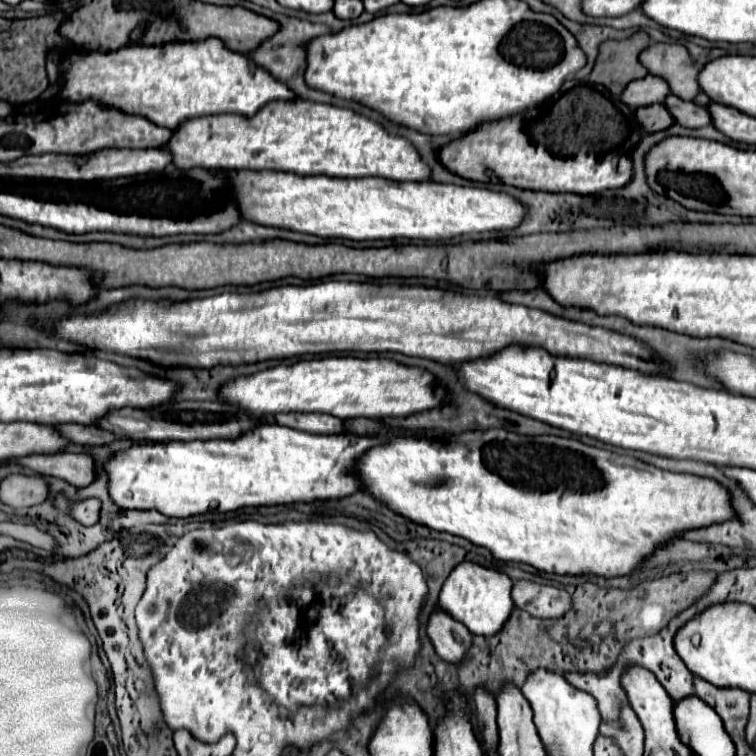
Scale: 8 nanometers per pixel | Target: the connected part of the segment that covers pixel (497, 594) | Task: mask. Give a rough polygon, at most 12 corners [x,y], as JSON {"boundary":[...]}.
{"boundary":[[461,562],[439,606],[477,636],[515,608],[507,574]]}

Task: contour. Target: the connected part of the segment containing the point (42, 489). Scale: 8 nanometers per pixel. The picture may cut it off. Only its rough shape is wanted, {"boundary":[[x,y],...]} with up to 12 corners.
{"boundary":[[11,474],[1,482],[9,506],[35,506],[47,498],[41,476]]}

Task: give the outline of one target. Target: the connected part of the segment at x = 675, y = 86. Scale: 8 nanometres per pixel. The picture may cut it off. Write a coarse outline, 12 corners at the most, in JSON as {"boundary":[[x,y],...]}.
{"boundary":[[653,44],[641,62],[675,96],[701,92],[697,66],[683,44]]}

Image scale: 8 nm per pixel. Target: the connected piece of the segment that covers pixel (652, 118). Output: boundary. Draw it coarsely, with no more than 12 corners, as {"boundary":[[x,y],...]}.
{"boundary":[[663,104],[637,108],[647,132],[667,130],[675,118]]}

